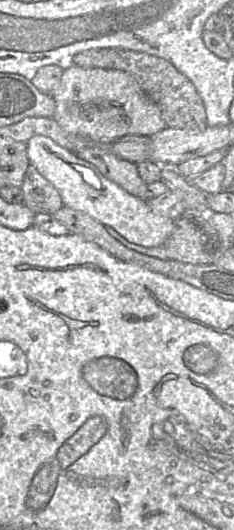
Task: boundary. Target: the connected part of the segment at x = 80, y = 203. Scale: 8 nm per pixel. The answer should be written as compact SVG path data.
M42 135L31 137L26 142L26 145L30 164L58 190L64 207L84 212L103 225L113 228L129 242L144 247L162 246L172 234L176 219L154 213L147 204L147 200L131 195L119 185L106 178L94 165L80 159L75 152L60 146L49 137Z

